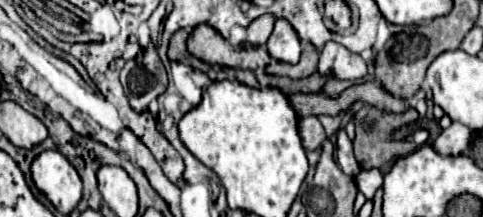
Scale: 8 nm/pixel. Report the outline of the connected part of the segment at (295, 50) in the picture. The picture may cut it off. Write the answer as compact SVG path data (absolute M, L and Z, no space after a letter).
M276 19L274 31L268 39L270 57L284 63L296 63L300 59L300 51L302 51L302 45L294 27L286 19Z

